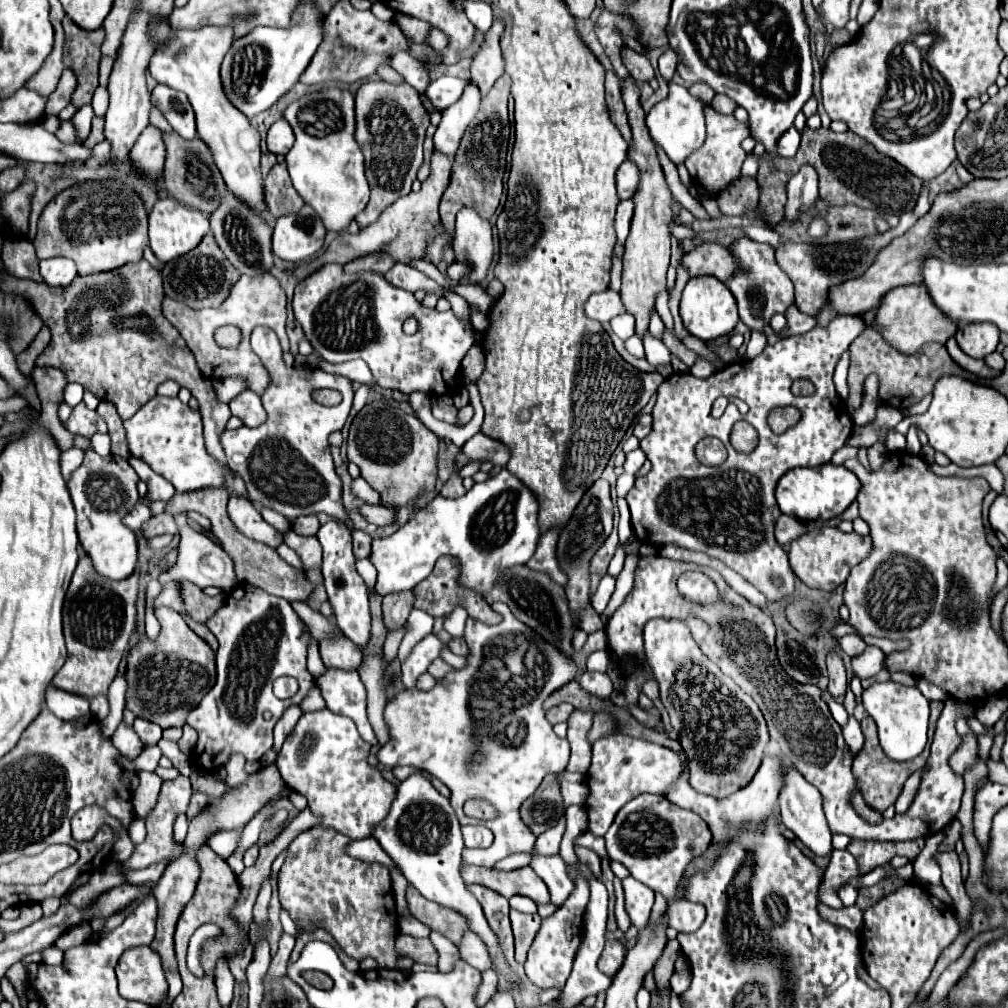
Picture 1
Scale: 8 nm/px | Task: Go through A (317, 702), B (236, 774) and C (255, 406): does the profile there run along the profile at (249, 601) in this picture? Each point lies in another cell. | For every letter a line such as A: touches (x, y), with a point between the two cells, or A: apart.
A: touches (306, 694)
B: touches (234, 754)
C: apart

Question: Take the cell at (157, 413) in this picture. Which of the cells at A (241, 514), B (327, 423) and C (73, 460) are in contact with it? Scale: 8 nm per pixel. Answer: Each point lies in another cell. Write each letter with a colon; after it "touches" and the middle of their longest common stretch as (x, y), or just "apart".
A: touches (240, 497)
B: touches (241, 480)
C: apart

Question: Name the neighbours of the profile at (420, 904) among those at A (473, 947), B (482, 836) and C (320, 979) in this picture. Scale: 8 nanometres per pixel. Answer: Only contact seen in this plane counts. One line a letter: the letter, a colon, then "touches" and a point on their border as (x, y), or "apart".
A: touches (462, 935)
B: apart
C: apart

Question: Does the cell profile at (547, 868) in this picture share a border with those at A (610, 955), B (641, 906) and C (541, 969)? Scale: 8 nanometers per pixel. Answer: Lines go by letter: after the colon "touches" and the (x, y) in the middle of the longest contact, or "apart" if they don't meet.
A: apart
B: apart
C: touches (571, 893)

